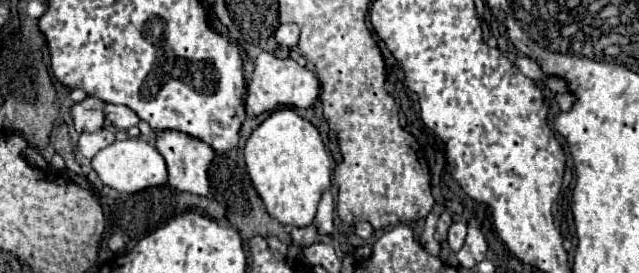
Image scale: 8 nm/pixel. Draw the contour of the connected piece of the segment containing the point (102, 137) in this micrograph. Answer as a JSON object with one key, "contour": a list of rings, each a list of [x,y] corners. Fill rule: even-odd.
{"contour":[[[100,129],[96,133],[82,133],[80,135],[80,141],[78,141],[78,149],[84,157],[92,159],[100,149],[112,145],[116,141],[114,133],[108,131],[108,129]]]}

